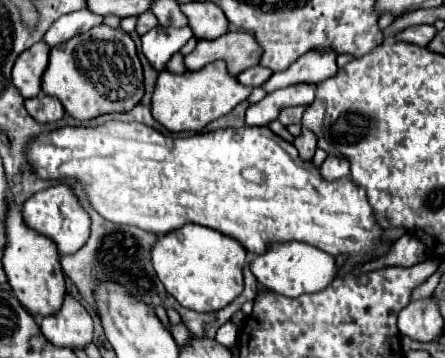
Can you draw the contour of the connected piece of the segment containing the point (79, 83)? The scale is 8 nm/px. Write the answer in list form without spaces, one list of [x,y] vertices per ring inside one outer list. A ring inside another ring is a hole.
[[[94,26],[86,34],[80,34],[60,46],[54,46],[50,50],[50,64],[46,68],[46,74],[42,76],[42,90],[48,96],[54,96],[62,102],[64,110],[76,118],[76,120],[92,120],[106,112],[128,112],[132,110],[144,96],[142,86],[142,64],[136,54],[134,40],[122,30],[122,28],[110,28],[110,26]]]

